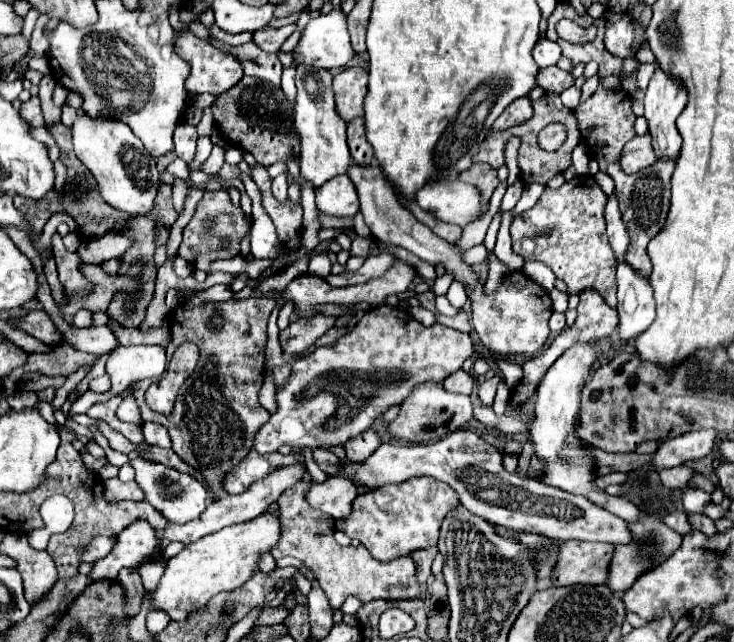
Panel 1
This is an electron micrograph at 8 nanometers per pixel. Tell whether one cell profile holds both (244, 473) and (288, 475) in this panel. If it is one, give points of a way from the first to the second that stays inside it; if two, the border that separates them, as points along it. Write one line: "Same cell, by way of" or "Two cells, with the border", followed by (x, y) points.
Two cells, with the border (225, 492), (232, 495), (242, 494), (253, 482), (268, 476), (277, 468), (294, 464), (294, 461), (297, 460)

